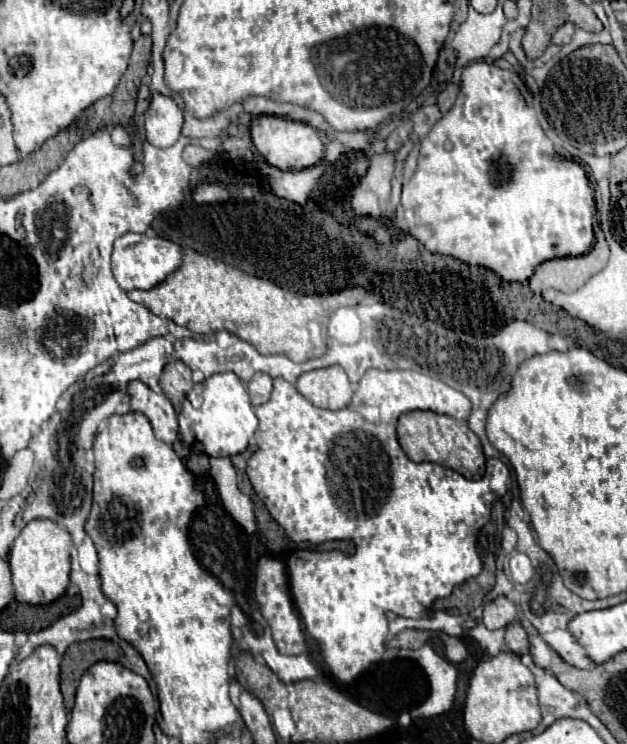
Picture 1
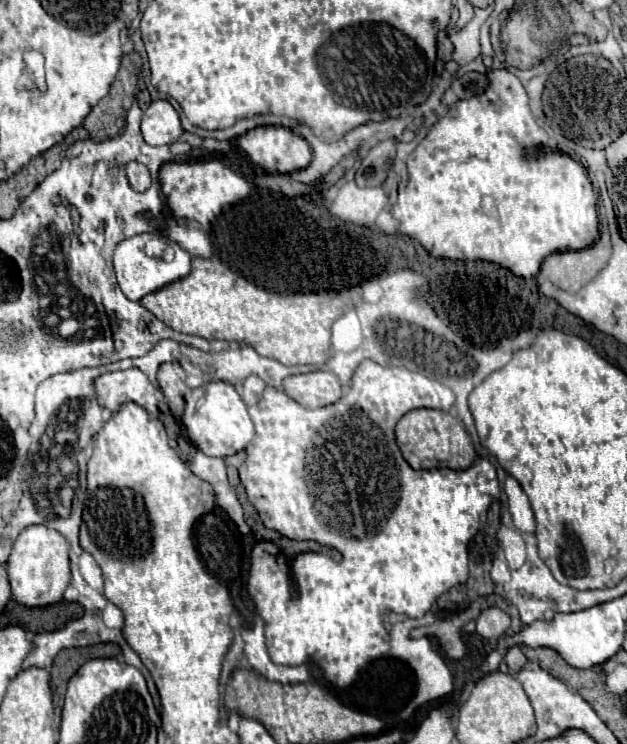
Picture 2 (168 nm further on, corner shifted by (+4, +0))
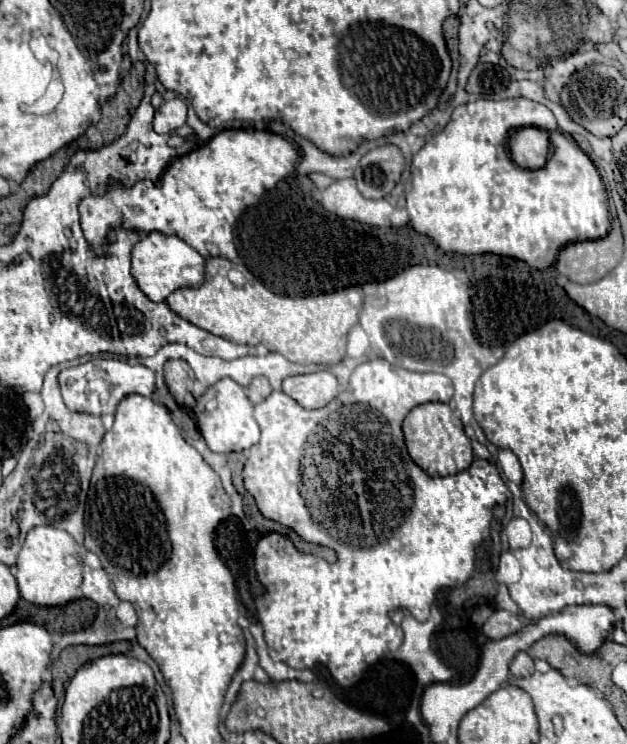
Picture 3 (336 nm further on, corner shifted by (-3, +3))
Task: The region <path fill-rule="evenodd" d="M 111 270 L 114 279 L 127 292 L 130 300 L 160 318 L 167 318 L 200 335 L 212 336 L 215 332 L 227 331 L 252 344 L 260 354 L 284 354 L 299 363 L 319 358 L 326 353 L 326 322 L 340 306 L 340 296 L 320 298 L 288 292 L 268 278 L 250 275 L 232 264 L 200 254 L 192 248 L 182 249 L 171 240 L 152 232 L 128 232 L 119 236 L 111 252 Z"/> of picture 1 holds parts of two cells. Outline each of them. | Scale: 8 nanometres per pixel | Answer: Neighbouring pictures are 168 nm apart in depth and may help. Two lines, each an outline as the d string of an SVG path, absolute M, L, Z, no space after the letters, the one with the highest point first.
M128 232L119 236L113 244L111 252L111 270L114 279L126 292L136 289L149 290L160 284L181 265L183 249L178 244L161 236L147 233Z
M192 248L183 249L181 265L164 281L149 290L136 289L127 292L128 298L145 307L150 312L167 318L179 326L185 326L194 333L212 336L219 331L227 331L252 344L260 354L284 354L294 362L306 362L326 353L326 322L340 306L340 296L320 298L288 292L268 278L250 275L239 268L217 260L207 254L200 254Z

